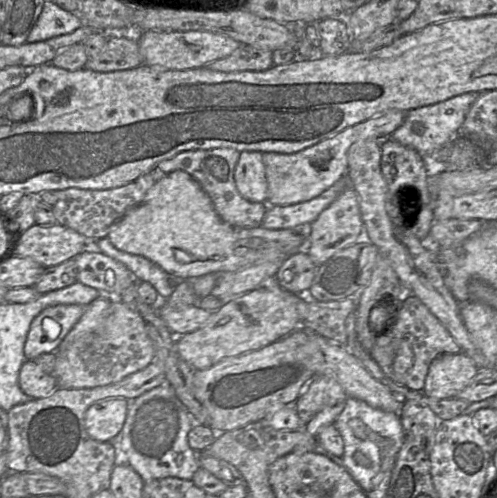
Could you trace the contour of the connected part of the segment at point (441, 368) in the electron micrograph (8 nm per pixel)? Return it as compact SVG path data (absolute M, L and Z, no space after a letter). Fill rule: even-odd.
M463 352L440 355L429 366L422 393L437 399L454 398L472 382L477 371L473 360Z

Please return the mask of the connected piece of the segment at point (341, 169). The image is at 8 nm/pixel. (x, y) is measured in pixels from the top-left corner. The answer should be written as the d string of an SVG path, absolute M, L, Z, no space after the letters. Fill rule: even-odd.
M400 110L385 111L299 152L292 154L261 153L268 181L266 203L269 206L289 206L321 195L335 182L346 176L347 154L352 144L363 140L374 140L380 143L390 138L390 135L403 124L405 116L406 112Z

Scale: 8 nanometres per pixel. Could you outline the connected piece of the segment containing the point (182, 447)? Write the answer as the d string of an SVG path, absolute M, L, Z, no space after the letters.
M164 383L129 402L129 409L121 434L121 448L128 455L129 465L141 476L144 482L165 477L192 480L199 468L199 452L193 450L187 441L190 430L197 424L195 417L179 400L173 388Z

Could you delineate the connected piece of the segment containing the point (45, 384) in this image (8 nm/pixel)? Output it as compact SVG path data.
M25 360L19 373L21 390L32 397L48 397L57 388L57 381L52 374L46 373L34 360Z

